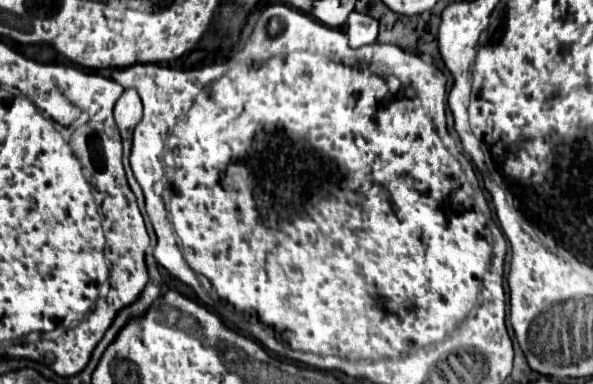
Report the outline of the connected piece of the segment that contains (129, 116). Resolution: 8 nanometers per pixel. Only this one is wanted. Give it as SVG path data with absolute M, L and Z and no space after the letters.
M126 89L122 93L122 97L116 101L114 119L116 119L118 129L122 133L122 141L124 141L124 149L126 149L126 159L124 159L124 165L126 165L128 155L130 155L130 143L132 143L134 127L142 119L142 101L140 101L136 89Z

